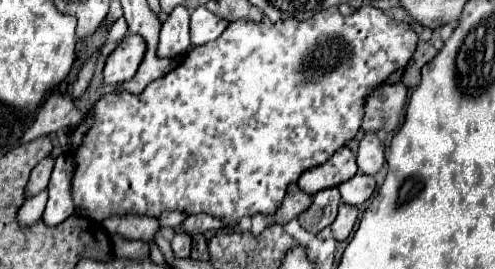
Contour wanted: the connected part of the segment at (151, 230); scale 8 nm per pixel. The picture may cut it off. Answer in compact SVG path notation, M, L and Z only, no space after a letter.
M113 216L103 220L103 228L109 234L119 234L127 240L153 242L155 232L159 230L159 222L157 218L149 216Z

